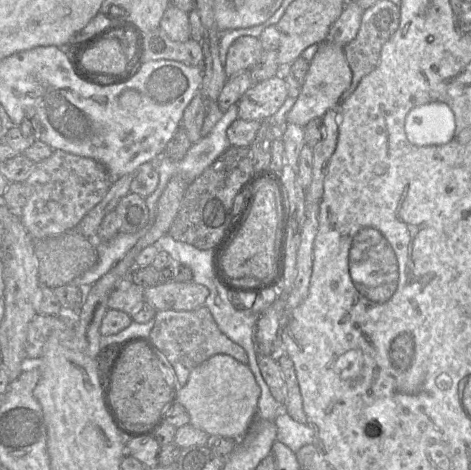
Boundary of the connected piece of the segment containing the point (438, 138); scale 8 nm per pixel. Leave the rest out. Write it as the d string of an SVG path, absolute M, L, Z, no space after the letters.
M444 103L425 104L407 114L404 129L408 141L415 146L444 145L454 136L454 114Z

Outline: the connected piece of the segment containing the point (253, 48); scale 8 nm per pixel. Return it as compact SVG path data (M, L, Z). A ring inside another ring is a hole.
M245 36L234 41L229 47L224 70L227 77L246 71L257 62L264 50L259 38Z

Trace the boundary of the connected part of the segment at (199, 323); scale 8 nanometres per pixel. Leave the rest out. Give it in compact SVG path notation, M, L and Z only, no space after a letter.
M206 306L191 311L157 311L154 320L148 336L171 365L178 389L187 383L190 372L196 366L216 354L229 355L242 364L248 364L245 350L220 331Z

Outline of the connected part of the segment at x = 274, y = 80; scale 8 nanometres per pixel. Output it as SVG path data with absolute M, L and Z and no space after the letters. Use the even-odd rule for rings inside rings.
M283 73L255 83L237 103L238 118L260 122L273 121L287 97L288 89Z

